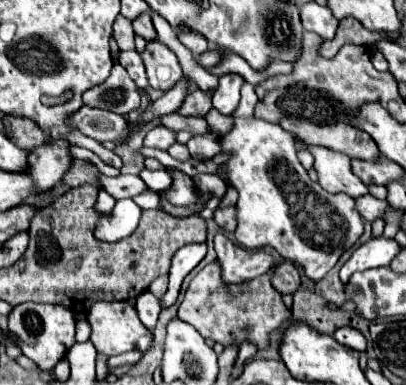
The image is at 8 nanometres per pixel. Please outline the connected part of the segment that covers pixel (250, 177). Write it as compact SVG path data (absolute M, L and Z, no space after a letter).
M245 83L241 87L241 101L239 107L233 113L235 127L223 137L223 151L231 151L231 159L223 165L229 183L237 189L239 201L237 201L237 229L235 237L237 241L247 249L259 249L265 245L271 245L281 257L297 263L303 267L305 277L313 283L321 281L333 265L339 261L343 251L351 249L357 239L363 233L363 219L355 207L355 201L347 195L333 195L327 193L319 183L313 183L307 175L307 169L297 159L297 143L291 133L283 131L275 123L267 123L265 119L255 117L255 105L257 105L257 93L255 85Z

